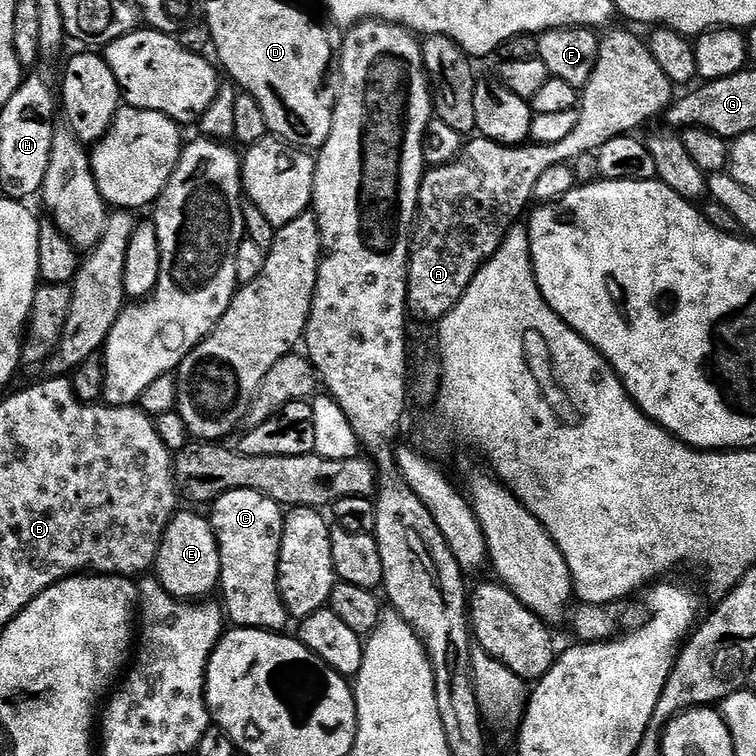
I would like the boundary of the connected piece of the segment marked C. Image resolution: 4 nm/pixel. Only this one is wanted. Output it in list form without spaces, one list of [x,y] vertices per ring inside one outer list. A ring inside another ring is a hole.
[[[230,490],[210,505],[212,529],[220,547],[218,592],[224,595],[222,607],[227,619],[237,628],[283,633],[290,623],[278,590],[278,558],[285,515],[281,505],[254,490]]]

